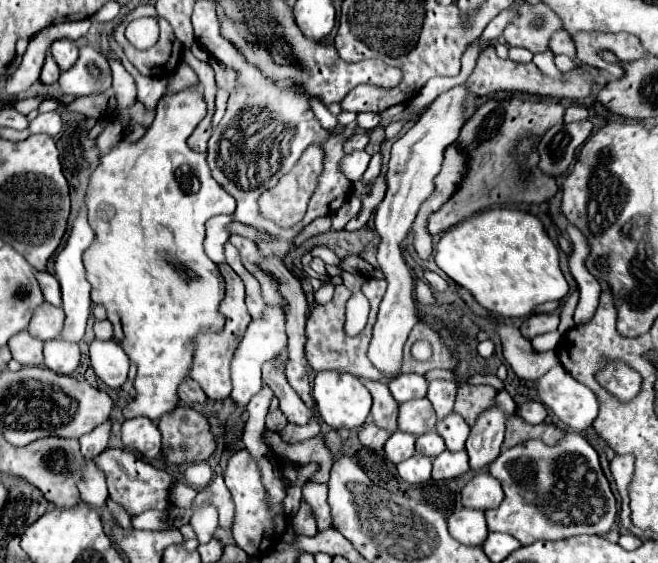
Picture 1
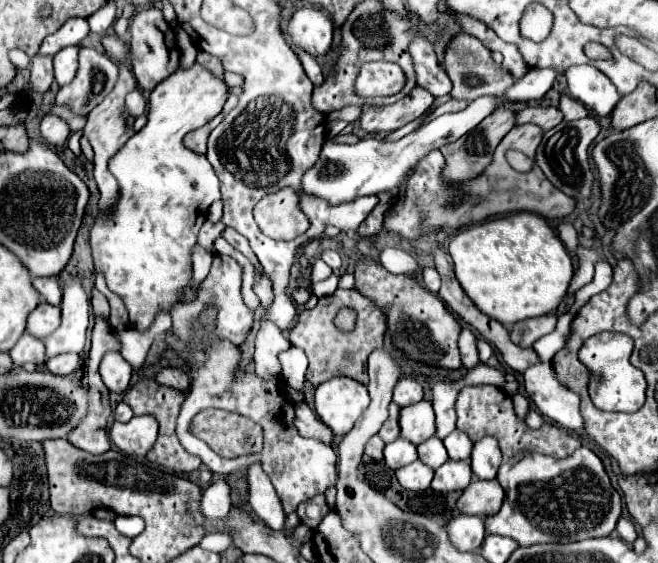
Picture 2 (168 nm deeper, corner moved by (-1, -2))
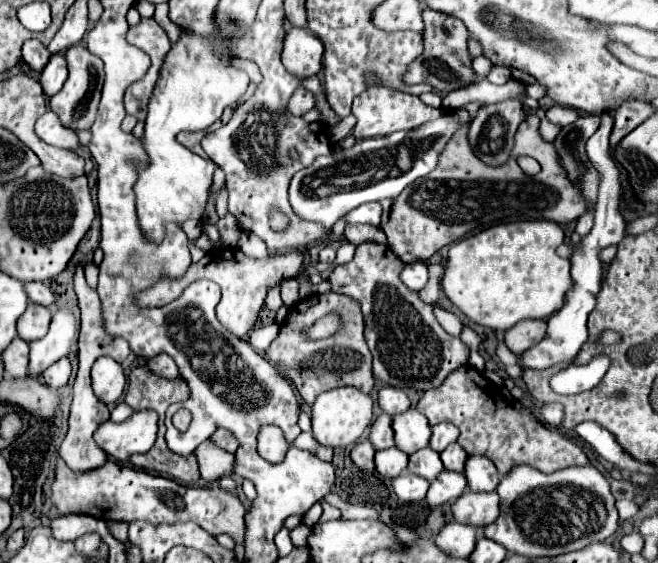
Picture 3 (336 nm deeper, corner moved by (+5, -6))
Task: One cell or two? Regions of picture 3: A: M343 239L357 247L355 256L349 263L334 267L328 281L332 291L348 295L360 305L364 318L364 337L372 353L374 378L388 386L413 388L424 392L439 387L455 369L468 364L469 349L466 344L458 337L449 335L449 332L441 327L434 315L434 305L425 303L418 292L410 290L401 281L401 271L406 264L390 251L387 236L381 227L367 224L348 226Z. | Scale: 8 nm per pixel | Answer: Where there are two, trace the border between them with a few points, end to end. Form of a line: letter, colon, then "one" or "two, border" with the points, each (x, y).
A: two, border (387, 244), (361, 242), (356, 246)

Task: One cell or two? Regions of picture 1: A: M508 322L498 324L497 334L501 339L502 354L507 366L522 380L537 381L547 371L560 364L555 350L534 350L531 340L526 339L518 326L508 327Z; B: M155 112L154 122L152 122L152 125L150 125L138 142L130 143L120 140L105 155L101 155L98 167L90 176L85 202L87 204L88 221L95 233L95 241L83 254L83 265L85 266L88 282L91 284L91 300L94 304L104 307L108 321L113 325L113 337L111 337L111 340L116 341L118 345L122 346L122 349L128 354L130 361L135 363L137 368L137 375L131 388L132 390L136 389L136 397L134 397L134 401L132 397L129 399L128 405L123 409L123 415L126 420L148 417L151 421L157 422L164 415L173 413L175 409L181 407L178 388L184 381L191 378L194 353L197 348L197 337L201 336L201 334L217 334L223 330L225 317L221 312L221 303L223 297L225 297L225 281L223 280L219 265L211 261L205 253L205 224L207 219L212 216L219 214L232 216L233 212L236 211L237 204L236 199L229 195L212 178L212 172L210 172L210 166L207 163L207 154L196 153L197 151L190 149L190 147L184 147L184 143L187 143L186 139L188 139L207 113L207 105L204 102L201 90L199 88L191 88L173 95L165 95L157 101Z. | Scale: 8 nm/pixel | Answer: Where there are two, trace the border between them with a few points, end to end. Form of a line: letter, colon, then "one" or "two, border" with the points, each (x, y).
A: one
B: one

